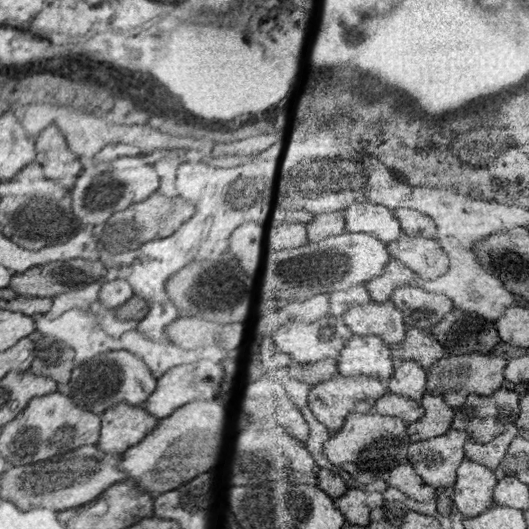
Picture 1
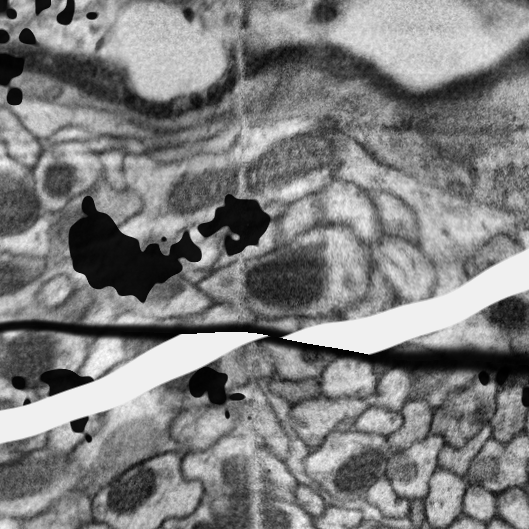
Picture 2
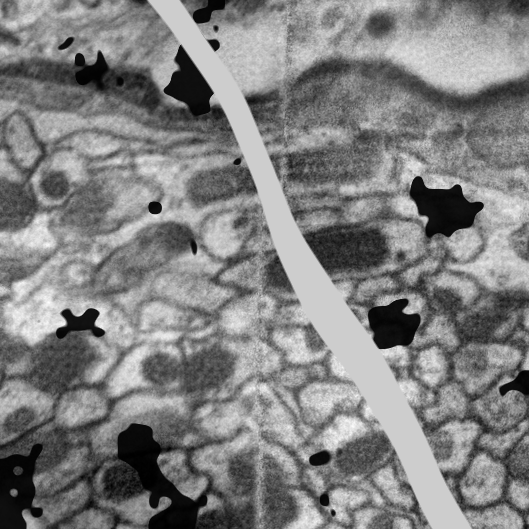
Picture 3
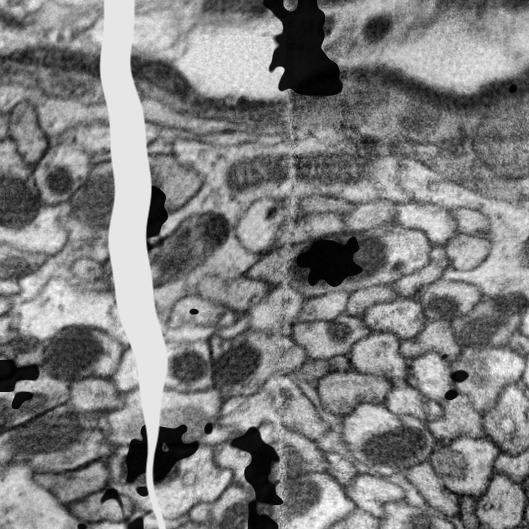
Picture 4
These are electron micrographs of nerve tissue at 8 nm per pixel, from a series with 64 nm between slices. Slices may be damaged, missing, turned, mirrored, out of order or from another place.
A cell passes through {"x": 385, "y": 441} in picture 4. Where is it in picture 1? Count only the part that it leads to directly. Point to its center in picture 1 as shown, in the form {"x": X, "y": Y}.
{"x": 370, "y": 447}

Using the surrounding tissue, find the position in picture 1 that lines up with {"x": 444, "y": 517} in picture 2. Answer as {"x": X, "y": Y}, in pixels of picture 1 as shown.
{"x": 476, "y": 504}

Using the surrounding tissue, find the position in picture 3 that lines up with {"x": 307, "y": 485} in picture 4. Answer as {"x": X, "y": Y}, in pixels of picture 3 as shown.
{"x": 287, "y": 501}

